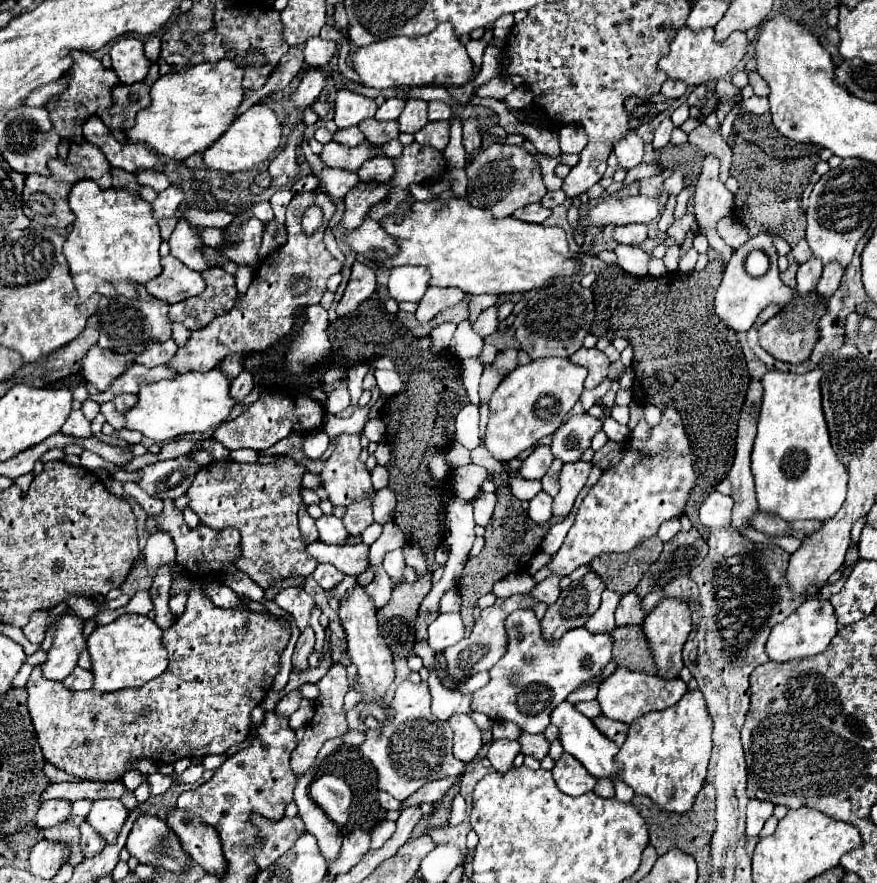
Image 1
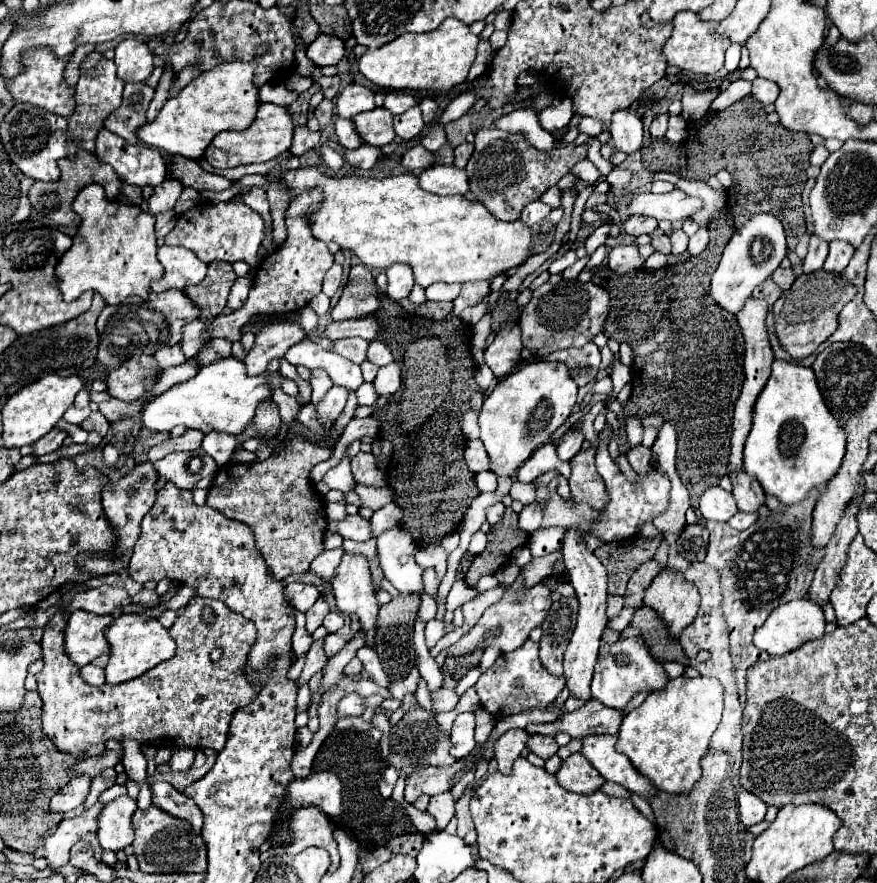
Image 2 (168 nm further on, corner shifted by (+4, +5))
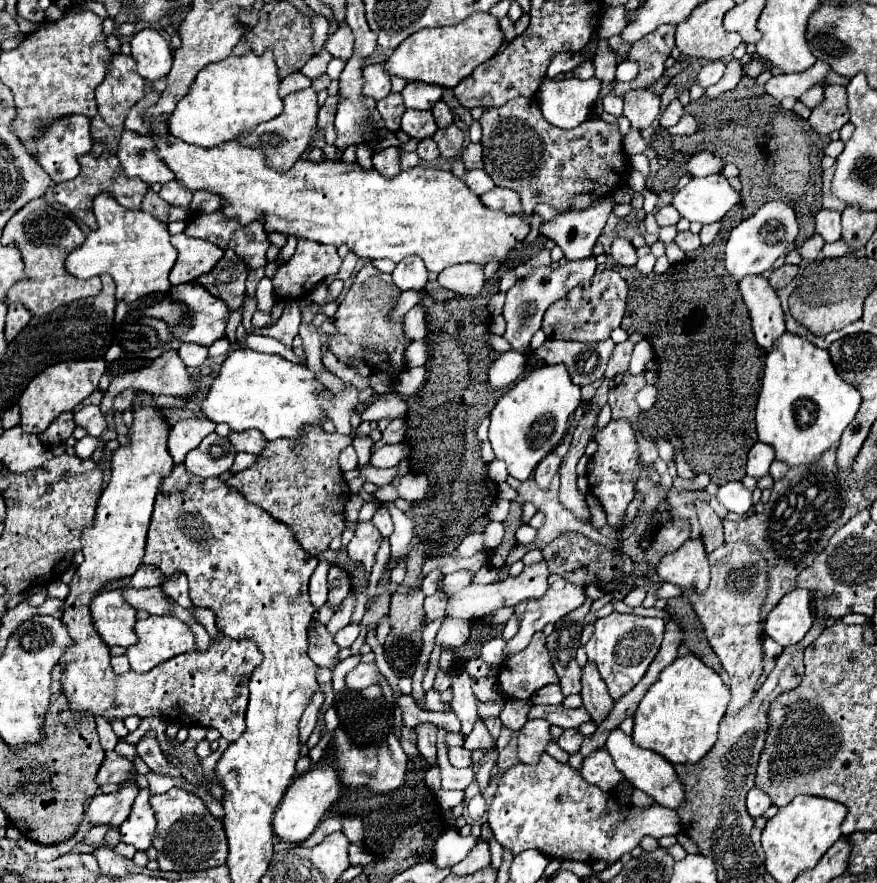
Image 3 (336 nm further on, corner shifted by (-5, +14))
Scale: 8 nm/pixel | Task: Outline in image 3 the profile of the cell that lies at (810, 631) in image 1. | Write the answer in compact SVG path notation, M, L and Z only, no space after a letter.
M796 588L778 602L778 608L768 614L764 628L766 634L782 648L796 644L812 626L812 594Z

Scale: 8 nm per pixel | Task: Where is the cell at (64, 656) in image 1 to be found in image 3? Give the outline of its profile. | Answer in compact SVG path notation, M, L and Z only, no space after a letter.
M120 590L102 592L90 602L90 614L96 632L106 646L132 646L138 642L134 634L136 610L122 598Z

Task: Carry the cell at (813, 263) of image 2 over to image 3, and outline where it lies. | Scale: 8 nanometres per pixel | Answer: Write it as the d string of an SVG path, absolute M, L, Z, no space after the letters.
M820 210L816 214L816 232L824 238L824 242L840 240L840 212L834 210Z

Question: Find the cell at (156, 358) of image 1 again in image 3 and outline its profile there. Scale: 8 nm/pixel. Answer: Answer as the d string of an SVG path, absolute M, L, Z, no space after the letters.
M182 344L178 348L178 356L188 368L198 368L206 360L206 354L208 350L200 344Z

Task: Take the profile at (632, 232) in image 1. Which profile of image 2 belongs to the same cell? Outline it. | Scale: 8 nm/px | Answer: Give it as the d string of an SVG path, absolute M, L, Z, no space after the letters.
M633 215L623 223L625 233L639 237L639 235L651 235L657 229L657 221L653 217L643 217L643 215Z

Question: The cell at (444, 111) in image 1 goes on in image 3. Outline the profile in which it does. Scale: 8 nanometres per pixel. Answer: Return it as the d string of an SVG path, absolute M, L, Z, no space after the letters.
M440 100L438 104L434 104L432 114L434 114L434 120L436 120L438 128L446 128L448 124L452 124L452 112L450 112L450 108L446 106L444 100Z

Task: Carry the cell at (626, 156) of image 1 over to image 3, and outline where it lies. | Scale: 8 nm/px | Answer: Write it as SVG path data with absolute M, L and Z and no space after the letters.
M630 90L624 96L624 116L632 128L646 130L660 112L660 98L650 90Z

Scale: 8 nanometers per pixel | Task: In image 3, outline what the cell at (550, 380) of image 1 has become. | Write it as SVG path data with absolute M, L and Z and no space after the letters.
M544 364L504 392L490 412L488 438L496 458L506 462L510 476L520 482L530 478L536 464L560 444L568 428L568 418L580 402L580 386L572 384L564 364Z

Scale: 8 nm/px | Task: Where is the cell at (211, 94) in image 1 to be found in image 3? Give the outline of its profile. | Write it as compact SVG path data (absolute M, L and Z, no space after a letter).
M266 50L262 56L248 52L246 56L228 56L202 68L190 84L188 94L176 104L168 116L168 134L202 148L238 138L256 124L268 122L282 112L282 98L278 96L280 78L276 74L274 56Z

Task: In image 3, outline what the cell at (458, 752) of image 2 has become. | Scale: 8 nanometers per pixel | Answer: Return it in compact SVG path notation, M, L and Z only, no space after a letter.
M476 720L472 732L466 736L466 742L464 742L464 748L466 750L478 750L478 748L484 748L484 750L494 750L494 740L492 736L488 734L486 726L482 720Z

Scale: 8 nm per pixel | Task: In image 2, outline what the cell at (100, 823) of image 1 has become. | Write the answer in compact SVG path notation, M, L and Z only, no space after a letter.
M129 795L117 797L115 801L107 803L101 817L99 817L99 845L107 851L123 851L135 839L135 829L131 817L137 809L135 799Z

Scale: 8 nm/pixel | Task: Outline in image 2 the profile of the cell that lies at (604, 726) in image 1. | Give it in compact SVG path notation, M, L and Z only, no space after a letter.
M589 699L581 709L573 713L563 713L553 723L529 723L527 733L557 735L563 731L563 733L569 733L571 737L585 737L585 735L597 735L597 733L617 735L621 721L623 721L621 711L605 707L595 699Z

